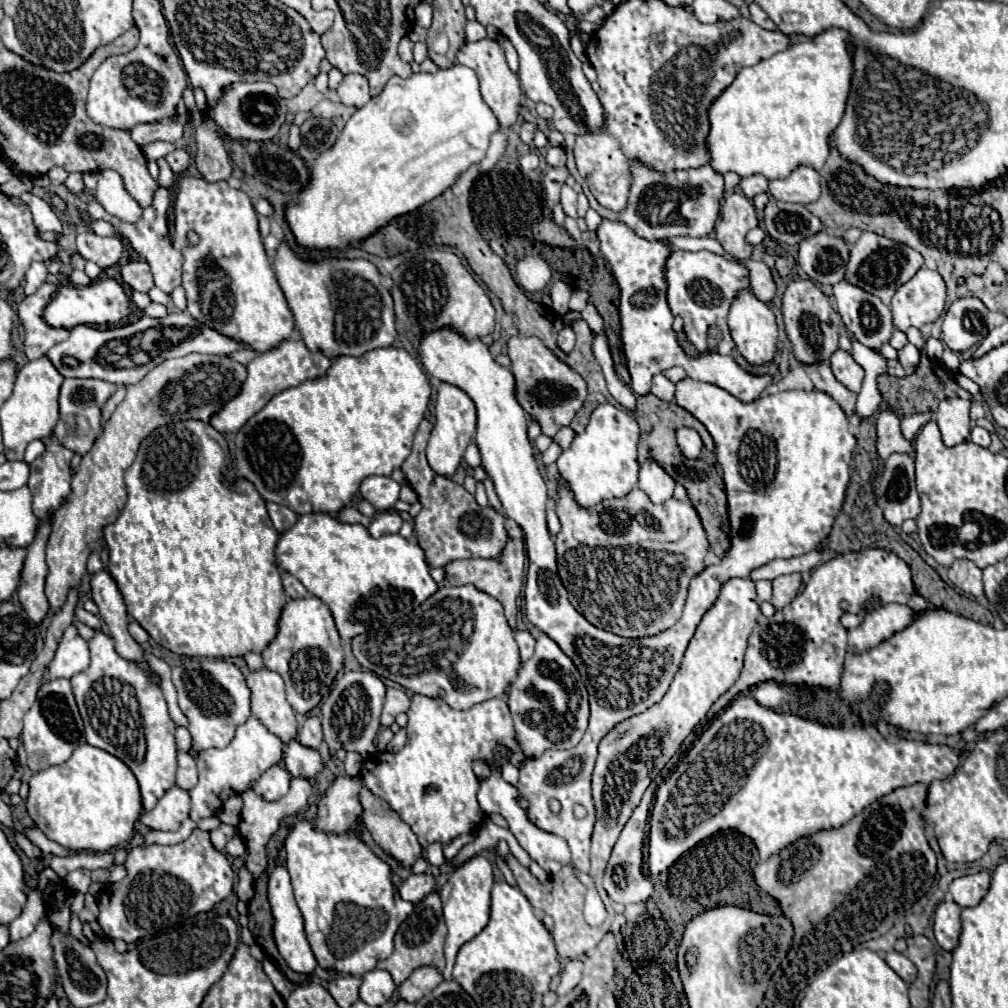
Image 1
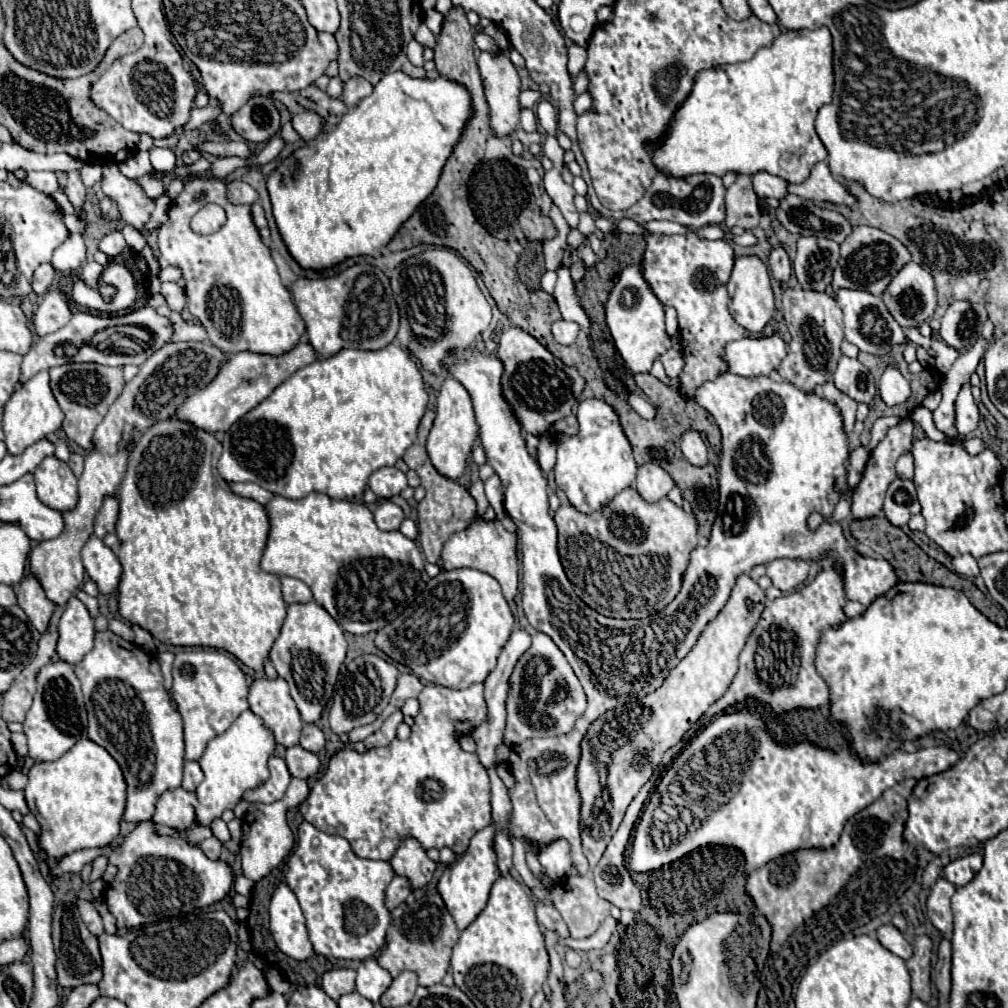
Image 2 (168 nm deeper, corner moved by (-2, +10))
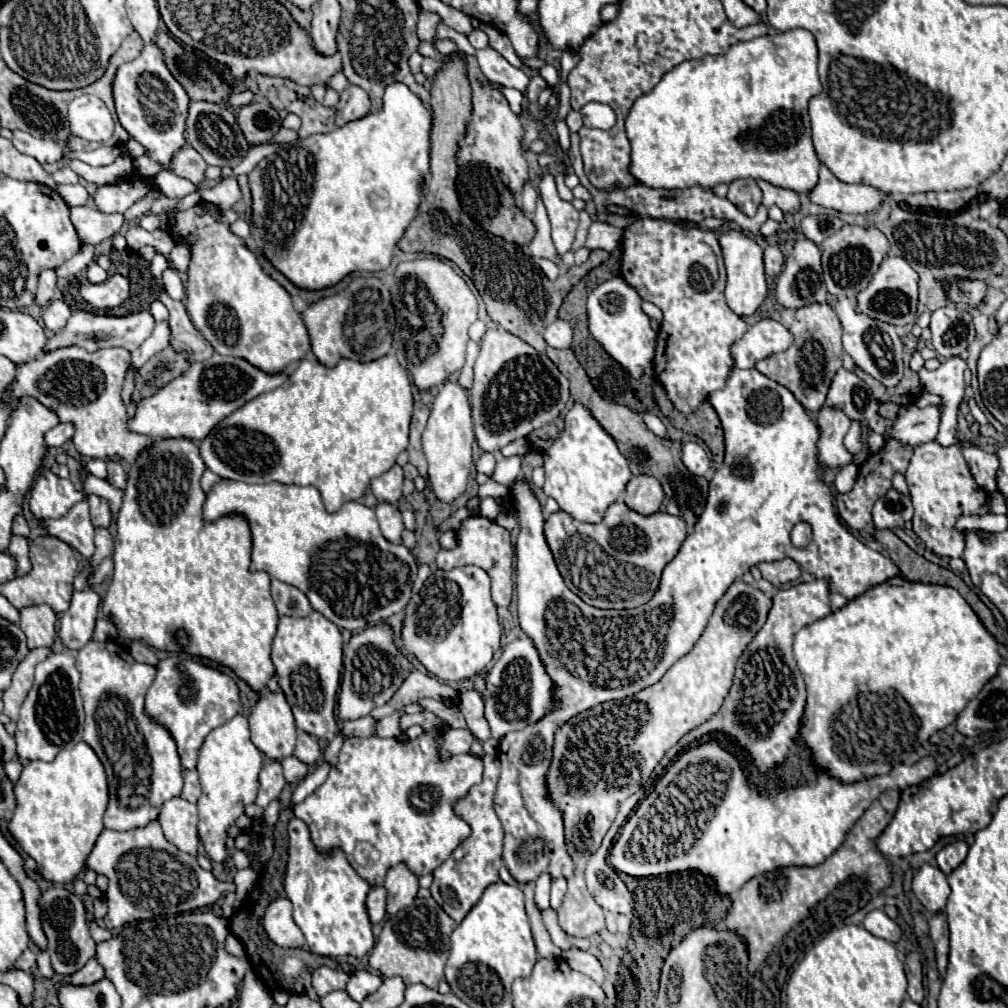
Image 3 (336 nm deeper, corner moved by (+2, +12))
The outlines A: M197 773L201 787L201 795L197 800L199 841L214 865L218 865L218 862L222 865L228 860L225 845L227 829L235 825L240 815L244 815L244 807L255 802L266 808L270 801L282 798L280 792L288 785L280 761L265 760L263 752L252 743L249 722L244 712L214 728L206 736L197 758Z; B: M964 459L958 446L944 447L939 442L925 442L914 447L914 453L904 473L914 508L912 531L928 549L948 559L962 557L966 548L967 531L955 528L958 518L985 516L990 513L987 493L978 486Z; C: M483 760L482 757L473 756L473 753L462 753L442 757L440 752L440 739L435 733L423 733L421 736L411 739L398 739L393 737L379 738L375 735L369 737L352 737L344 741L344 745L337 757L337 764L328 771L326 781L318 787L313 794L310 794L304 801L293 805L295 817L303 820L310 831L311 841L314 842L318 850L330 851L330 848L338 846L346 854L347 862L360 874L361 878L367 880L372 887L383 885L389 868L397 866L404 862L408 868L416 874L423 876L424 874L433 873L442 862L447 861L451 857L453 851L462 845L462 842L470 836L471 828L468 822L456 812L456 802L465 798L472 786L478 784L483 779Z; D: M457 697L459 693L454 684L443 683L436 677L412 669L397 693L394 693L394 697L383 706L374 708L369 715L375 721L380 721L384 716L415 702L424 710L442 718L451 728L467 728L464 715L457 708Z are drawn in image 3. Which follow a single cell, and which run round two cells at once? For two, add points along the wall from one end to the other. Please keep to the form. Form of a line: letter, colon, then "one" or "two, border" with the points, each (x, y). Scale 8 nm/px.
A: two, border (264, 759), (257, 777), (258, 789), (255, 801)
B: one
C: one
D: two, border (416, 702), (420, 697), (431, 697), (441, 701), (455, 702)

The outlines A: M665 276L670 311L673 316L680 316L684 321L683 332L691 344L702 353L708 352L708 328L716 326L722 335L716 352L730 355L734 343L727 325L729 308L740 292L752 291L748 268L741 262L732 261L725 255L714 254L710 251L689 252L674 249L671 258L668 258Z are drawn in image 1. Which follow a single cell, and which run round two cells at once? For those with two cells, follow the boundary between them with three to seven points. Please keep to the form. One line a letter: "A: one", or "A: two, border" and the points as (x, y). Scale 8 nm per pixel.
A: one

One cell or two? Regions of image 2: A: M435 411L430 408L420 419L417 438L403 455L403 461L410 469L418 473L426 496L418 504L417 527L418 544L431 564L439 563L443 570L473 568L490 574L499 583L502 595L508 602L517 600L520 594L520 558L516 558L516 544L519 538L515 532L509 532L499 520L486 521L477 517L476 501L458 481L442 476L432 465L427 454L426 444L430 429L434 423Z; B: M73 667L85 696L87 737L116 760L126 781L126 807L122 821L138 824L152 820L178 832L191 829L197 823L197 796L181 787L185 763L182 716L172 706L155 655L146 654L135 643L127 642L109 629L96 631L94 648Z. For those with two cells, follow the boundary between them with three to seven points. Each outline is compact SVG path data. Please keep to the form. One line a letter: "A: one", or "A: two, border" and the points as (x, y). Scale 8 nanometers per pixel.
A: two, border (477, 517), (464, 528), (456, 531), (443, 544), (439, 557), (440, 563)
B: two, border (180, 787), (167, 790), (156, 801), (152, 819)

